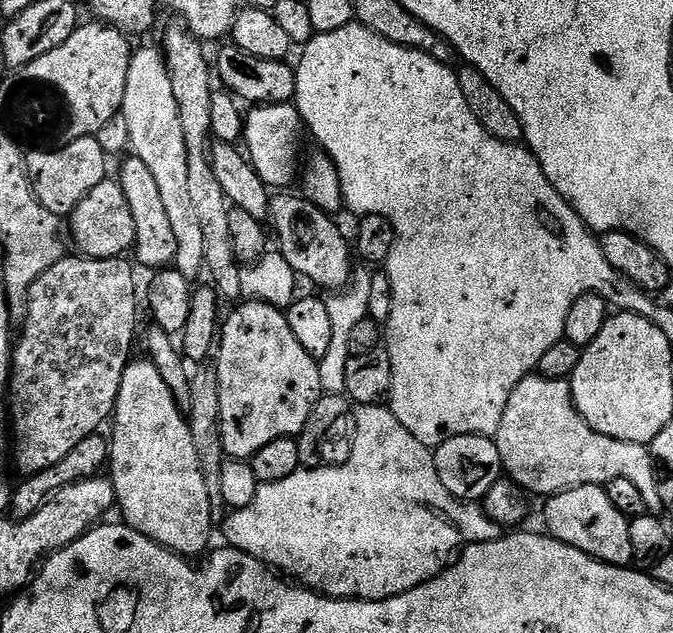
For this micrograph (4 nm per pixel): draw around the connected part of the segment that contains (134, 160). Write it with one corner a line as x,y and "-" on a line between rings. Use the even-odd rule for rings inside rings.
134,154
120,168
118,179
122,186
122,194
126,196
126,203
130,206
130,215
134,218
134,245
135,263
147,270
159,270
176,263
178,254
178,238
174,238
174,230
166,215
166,205
162,202
160,191
154,173

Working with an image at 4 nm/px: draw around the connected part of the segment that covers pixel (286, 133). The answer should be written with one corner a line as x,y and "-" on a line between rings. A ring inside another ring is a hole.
295,103
262,104
251,109
248,121
244,124
244,144
254,170
262,178
262,182
272,190
284,190
292,179
298,176
300,156
300,132
302,121
300,111
-
296,159
297,164
296,164
-
296,176
296,177
295,177

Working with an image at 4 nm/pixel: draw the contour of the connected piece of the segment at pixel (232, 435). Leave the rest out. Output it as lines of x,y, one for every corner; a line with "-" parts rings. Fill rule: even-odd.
245,299
233,308
236,309
229,316
227,313
223,317
218,332
218,351
214,356
221,391
222,446
225,457
251,461
262,446
270,446
270,442
278,442
278,438
299,437
306,426
306,418
310,418
310,410
314,410
324,388
319,377
318,360
304,350
294,336
285,309
251,299

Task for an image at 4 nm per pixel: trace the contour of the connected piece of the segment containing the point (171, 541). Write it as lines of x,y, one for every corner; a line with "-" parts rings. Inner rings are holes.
149,358
133,359
126,366
124,377
122,378
122,386
118,390
118,398
116,399
116,411
110,420
110,429
112,428
112,436
110,435
110,479
114,486
114,494
118,505
118,512
121,512
123,523
128,527
138,530
138,534
142,534
146,538
150,538
155,544
161,544
162,547
168,548
171,552
178,553
179,556
185,558
200,558
209,551
208,543
212,540
212,531
214,525
211,520
210,497
206,492
206,481
203,478
202,468
199,466
197,451
194,448
194,437
191,433
191,426
186,419
185,413
180,412
179,406
175,404
174,394
166,386
165,379
158,374
158,369
154,366
154,362

